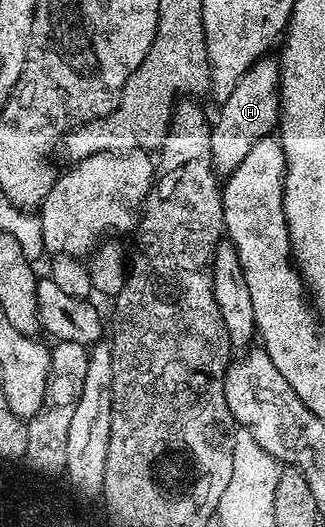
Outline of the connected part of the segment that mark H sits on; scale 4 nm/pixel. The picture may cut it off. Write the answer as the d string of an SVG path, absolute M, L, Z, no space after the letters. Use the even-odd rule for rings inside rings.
M258 60L249 67L246 75L238 79L238 87L234 87L219 106L220 118L211 122L210 155L217 174L233 173L258 138L269 136L277 128L280 119L280 66L275 60L268 60Z

